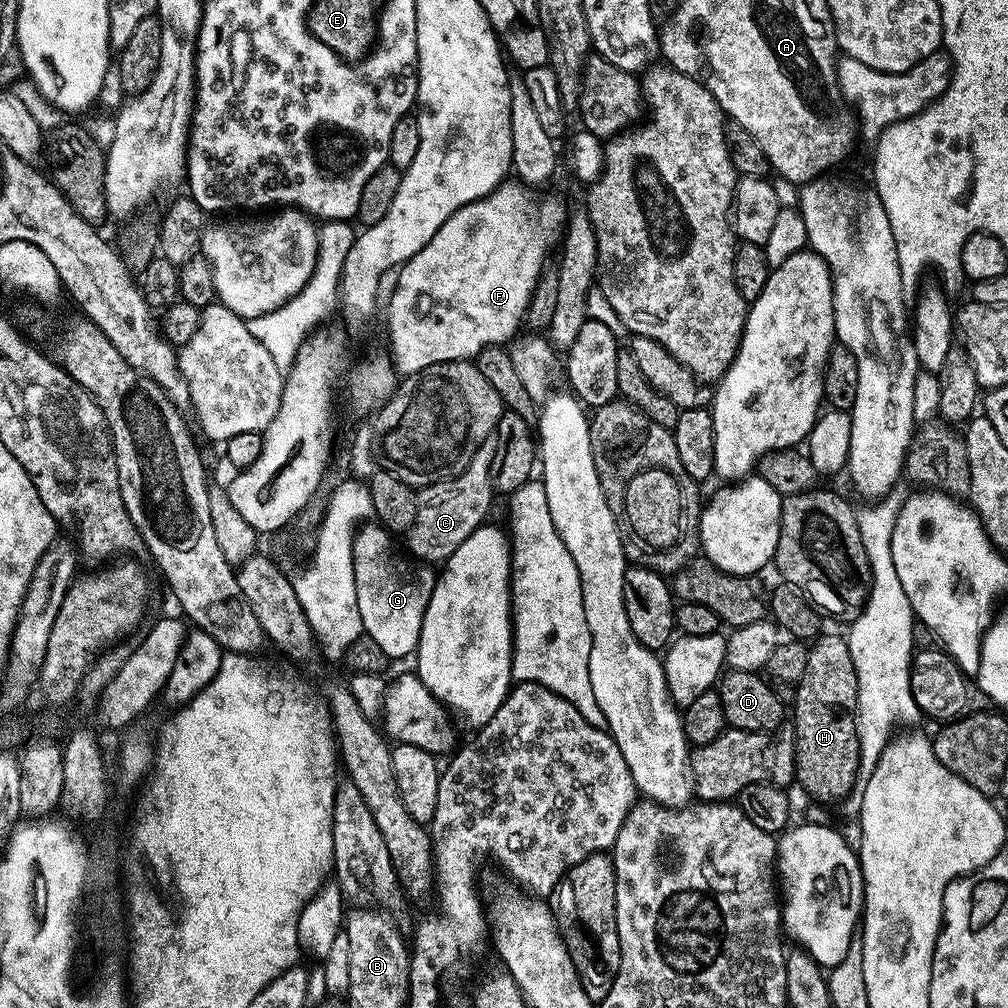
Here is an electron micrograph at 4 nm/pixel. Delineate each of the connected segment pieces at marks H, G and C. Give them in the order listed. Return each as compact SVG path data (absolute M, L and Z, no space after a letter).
M843 635L817 636L808 648L805 673L795 687L796 700L790 708L790 720L796 730L795 783L800 783L813 801L840 800L851 794L856 776L861 775L856 733L858 678L847 639Z
M376 522L368 523L352 539L358 614L362 618L363 635L374 638L382 654L386 654L389 661L396 662L403 656L411 657L416 651L422 634L422 618L436 585L436 576L428 569L431 567L417 566L403 551L396 552L392 545L393 533L387 528L381 528Z
M487 447L479 448L462 474L450 480L439 480L437 484L427 484L416 492L416 521L408 527L406 539L407 551L417 561L447 561L448 556L454 554L454 550L458 550L458 546L462 546L462 542L466 542L466 538L470 538L470 534L474 534L474 530L489 519L488 511L494 499L492 483L488 478L489 455Z

